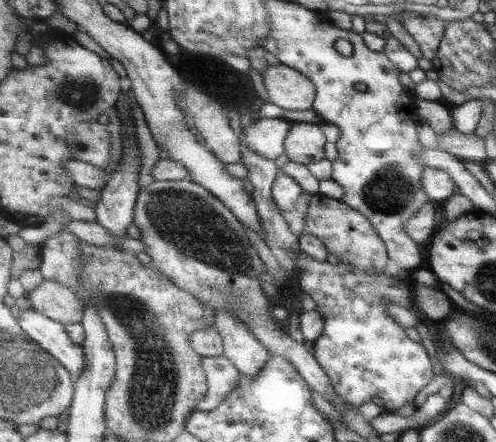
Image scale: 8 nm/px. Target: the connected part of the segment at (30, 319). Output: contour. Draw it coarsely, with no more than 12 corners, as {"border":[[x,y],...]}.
{"border":[[32,307],[22,329],[76,379],[86,367],[82,344],[66,325]]}

